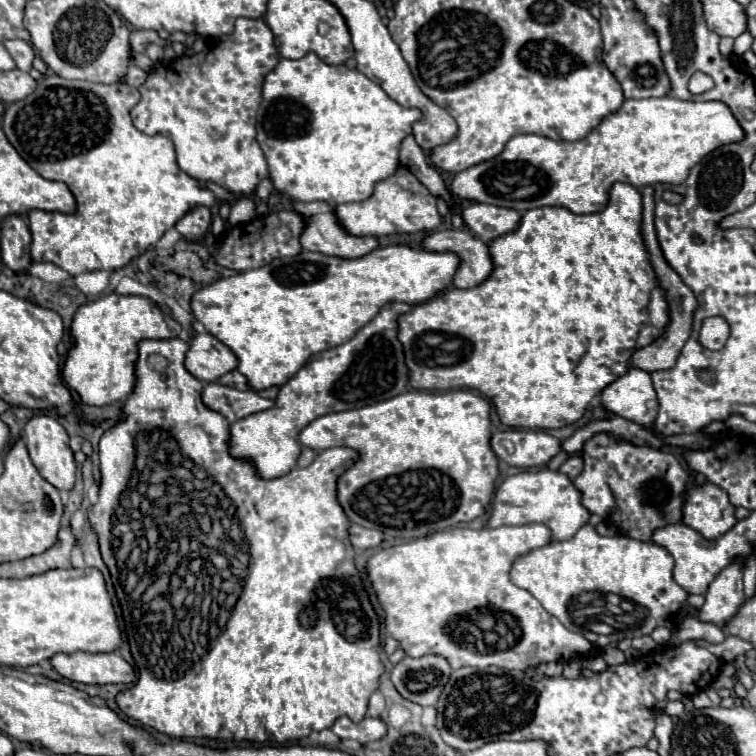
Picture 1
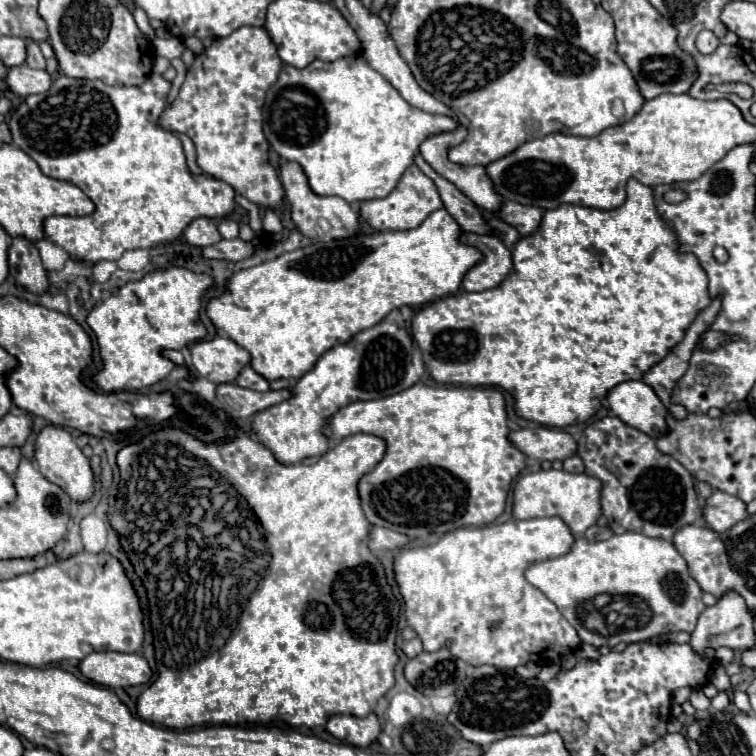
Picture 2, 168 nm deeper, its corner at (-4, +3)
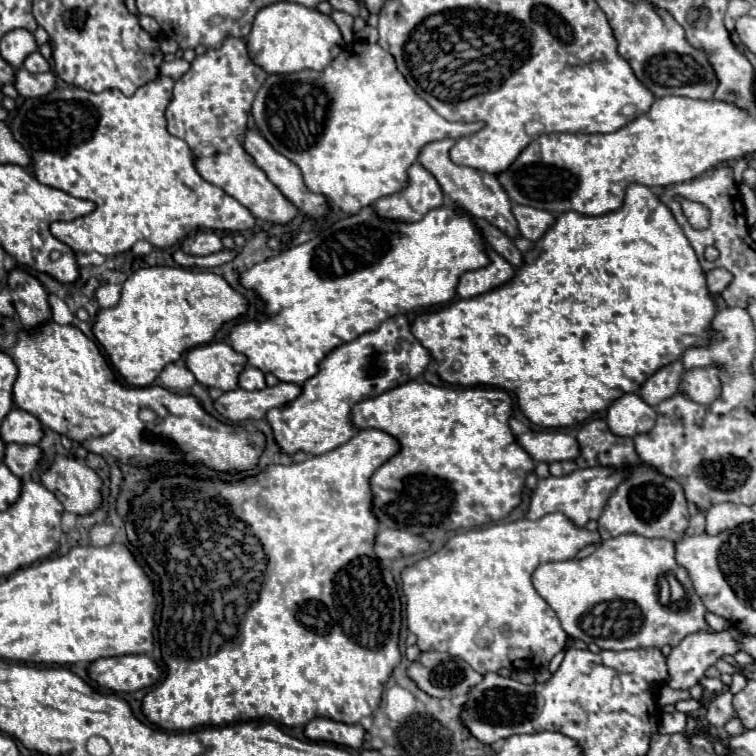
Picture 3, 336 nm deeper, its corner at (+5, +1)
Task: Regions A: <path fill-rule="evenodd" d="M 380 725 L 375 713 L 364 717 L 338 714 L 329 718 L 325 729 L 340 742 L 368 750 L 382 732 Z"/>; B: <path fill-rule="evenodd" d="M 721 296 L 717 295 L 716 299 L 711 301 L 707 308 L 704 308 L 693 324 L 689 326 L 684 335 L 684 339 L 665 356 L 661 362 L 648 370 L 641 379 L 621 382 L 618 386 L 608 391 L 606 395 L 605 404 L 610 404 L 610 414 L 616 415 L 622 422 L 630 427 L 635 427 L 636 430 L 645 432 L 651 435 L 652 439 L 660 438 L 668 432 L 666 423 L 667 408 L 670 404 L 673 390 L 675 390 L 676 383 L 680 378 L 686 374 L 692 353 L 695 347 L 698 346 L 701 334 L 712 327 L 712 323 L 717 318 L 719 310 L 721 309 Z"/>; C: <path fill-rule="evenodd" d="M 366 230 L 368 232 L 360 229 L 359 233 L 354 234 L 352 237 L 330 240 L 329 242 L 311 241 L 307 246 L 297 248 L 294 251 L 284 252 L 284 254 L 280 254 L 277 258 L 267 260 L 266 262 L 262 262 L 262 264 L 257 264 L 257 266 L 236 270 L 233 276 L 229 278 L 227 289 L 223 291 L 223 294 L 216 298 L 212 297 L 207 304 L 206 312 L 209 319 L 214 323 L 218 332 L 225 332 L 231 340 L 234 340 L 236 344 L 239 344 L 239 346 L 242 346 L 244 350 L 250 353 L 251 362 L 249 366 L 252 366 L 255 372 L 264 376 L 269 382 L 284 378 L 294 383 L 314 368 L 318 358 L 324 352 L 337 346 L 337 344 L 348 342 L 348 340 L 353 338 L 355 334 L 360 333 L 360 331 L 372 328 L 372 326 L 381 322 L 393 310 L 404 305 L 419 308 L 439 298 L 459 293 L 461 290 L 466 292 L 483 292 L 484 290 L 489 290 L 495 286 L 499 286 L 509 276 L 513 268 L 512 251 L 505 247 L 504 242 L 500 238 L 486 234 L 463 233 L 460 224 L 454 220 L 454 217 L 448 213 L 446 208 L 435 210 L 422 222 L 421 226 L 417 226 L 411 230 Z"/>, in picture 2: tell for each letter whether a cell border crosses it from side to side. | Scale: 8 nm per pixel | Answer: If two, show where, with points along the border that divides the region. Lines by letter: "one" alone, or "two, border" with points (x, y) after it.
A: one
B: two, border (640, 379), (651, 388), (663, 404)
C: two, border (462, 232), (460, 239), (473, 245), (483, 256), (463, 276), (462, 289)

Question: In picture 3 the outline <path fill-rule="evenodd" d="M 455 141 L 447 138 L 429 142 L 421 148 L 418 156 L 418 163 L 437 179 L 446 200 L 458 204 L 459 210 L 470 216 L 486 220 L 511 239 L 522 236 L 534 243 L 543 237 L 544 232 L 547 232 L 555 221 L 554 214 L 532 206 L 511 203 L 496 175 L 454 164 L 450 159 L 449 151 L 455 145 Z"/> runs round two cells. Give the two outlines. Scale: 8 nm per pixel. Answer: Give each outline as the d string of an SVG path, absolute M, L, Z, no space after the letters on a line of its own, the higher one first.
M447 138L425 144L420 150L418 163L430 174L433 174L441 187L443 195L446 196L446 200L458 204L459 210L468 213L472 217L486 220L511 239L520 236L515 216L512 213L511 199L503 191L496 175L454 164L450 159L449 151L455 145L455 141L455 139Z
M512 203L512 213L515 216L520 236L535 242L544 236L544 232L553 225L555 216L553 213Z

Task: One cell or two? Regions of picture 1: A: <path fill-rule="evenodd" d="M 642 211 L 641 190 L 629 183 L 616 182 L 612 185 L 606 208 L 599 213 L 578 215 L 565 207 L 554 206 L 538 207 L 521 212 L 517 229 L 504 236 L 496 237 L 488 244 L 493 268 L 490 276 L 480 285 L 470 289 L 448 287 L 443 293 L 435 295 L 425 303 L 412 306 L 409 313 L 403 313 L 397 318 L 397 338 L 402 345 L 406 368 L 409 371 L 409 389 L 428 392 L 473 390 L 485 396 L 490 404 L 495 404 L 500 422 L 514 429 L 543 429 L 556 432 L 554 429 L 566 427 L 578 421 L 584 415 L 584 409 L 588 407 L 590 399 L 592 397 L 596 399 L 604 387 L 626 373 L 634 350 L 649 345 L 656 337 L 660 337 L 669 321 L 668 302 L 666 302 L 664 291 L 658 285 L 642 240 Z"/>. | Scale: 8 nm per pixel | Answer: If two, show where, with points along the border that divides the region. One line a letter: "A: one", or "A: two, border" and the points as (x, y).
A: one

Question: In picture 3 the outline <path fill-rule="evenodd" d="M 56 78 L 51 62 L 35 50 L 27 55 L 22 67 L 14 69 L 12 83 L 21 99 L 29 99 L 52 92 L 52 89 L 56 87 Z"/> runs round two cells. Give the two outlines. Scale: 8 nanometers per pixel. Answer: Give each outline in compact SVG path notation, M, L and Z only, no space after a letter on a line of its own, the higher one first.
M38 50L27 55L22 67L31 73L41 73L52 70L51 62L47 61Z
M23 67L14 69L13 86L21 99L45 96L56 87L56 73L53 70L31 73Z

